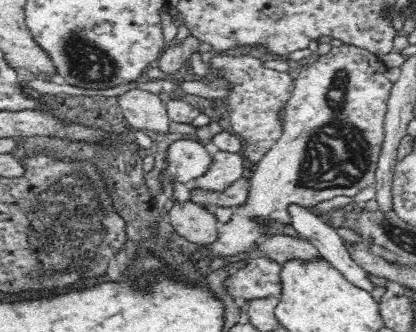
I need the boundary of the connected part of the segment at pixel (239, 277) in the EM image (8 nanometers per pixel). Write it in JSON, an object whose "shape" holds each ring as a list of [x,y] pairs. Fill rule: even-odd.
{"shape":[[[261,255],[248,257],[242,269],[230,269],[225,279],[227,293],[237,301],[279,297],[282,264]]]}

